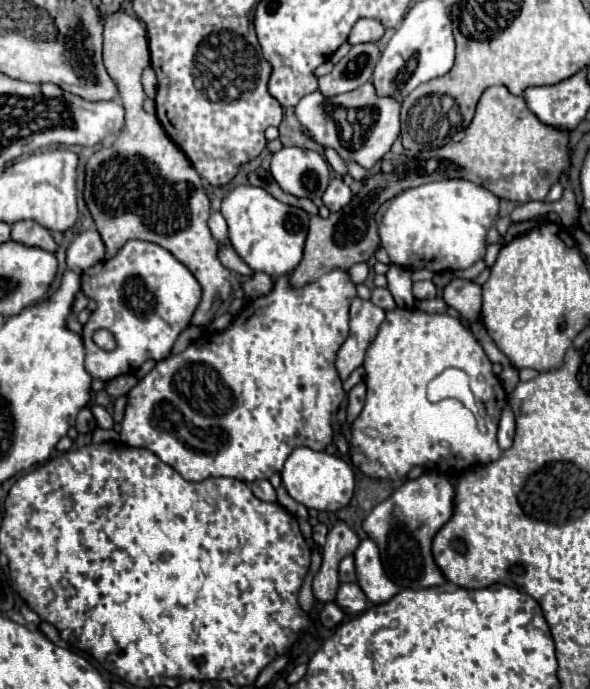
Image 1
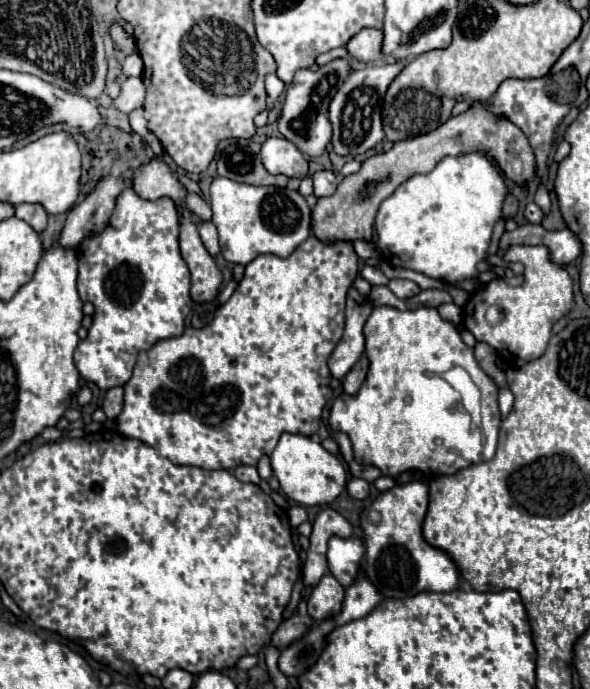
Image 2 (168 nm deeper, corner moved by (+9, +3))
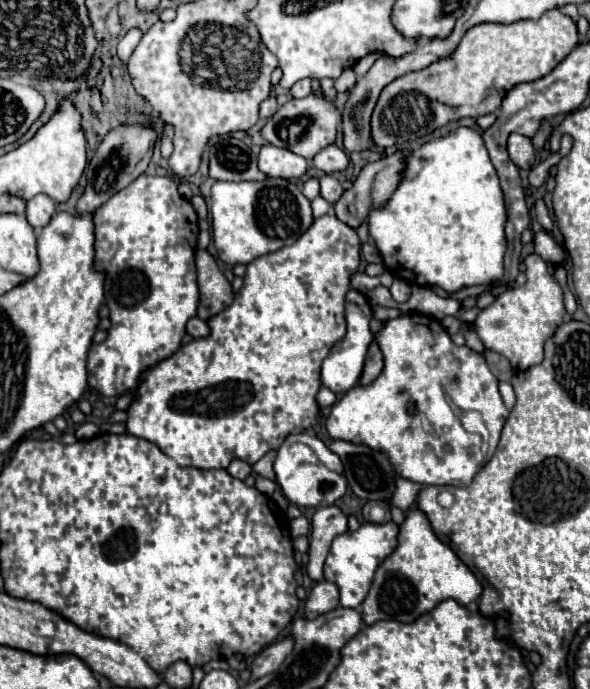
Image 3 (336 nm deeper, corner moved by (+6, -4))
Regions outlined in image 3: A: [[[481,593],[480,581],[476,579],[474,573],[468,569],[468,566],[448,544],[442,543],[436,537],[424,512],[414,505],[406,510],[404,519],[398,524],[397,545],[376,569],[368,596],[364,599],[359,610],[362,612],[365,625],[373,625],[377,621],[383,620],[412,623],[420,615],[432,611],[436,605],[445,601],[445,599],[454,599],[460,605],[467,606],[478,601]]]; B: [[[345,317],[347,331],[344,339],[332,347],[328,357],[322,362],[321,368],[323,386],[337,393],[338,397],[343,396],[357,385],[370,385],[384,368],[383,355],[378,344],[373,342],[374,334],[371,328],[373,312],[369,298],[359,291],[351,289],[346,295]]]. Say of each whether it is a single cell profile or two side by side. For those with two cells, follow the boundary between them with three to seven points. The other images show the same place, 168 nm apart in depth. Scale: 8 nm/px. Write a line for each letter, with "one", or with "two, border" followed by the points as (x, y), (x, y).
A: one
B: two, border (372, 341), (367, 348), (357, 384)

